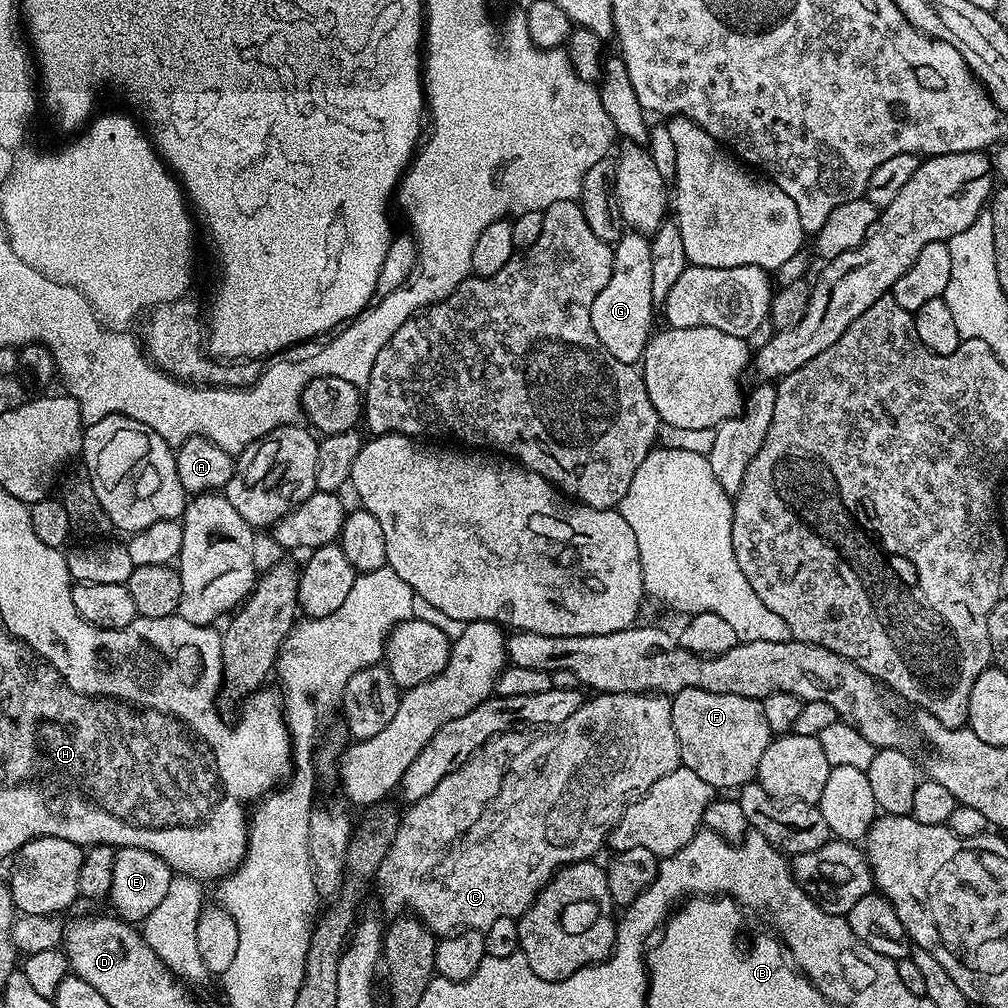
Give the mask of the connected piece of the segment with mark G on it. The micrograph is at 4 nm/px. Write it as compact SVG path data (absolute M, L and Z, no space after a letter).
M631 230L616 241L612 254L614 266L610 274L610 282L602 286L602 294L594 298L594 306L590 310L590 322L594 326L594 334L598 334L598 342L618 358L618 362L635 365L643 357L650 337L653 335L652 283L654 277L650 271L650 240L640 233Z

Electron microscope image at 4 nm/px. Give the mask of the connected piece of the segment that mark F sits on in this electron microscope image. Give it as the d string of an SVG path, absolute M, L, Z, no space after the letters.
M697 688L682 690L671 701L683 767L699 772L702 782L710 782L714 790L738 790L756 780L758 762L762 762L762 754L766 754L766 746L774 736L766 726L761 701L742 698L742 694L710 694L710 690Z

